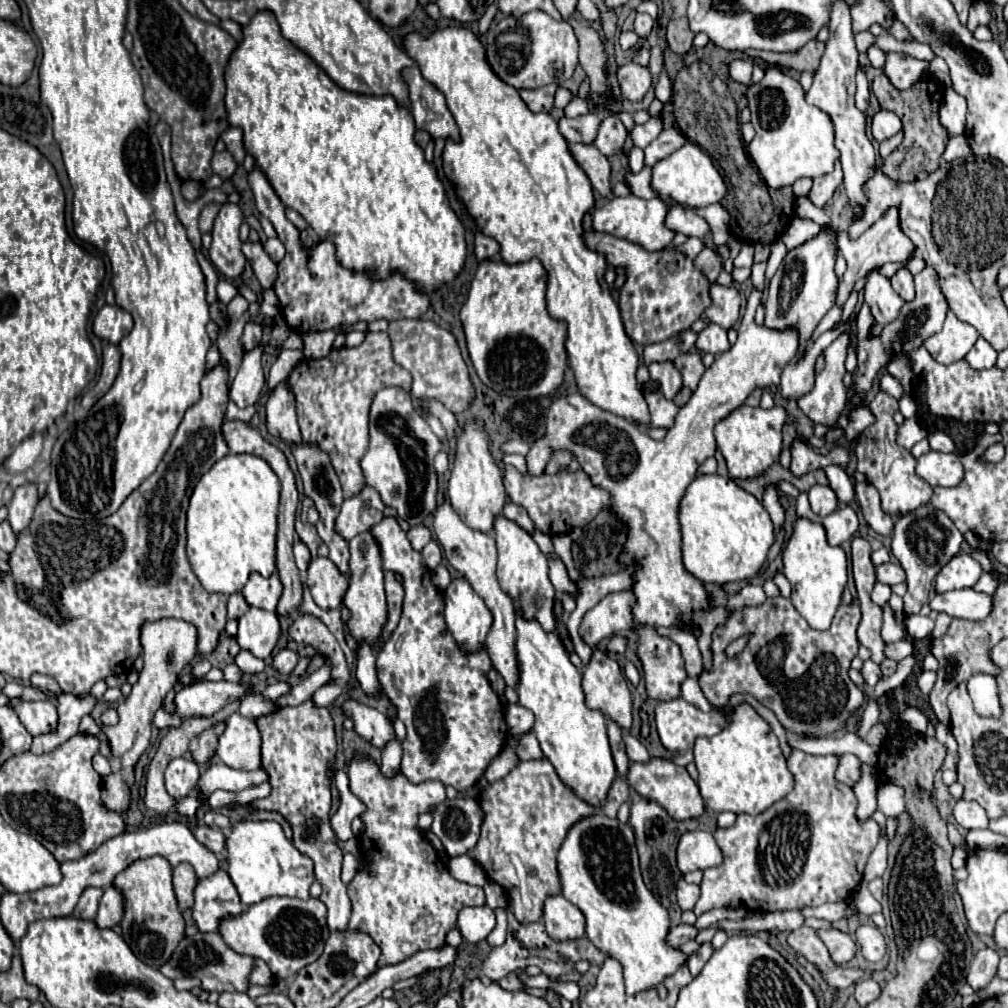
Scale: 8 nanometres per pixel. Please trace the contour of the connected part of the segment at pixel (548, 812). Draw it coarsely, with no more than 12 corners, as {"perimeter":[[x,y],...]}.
{"perimeter":[[548,760],[478,802],[470,858],[520,924],[562,892],[556,856],[596,808]]}

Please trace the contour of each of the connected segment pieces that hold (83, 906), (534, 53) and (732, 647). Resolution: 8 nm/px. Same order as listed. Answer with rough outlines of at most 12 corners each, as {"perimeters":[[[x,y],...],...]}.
{"perimeters":[[[102,888],[80,896],[74,918],[94,920]],[[502,18],[486,34],[494,72],[518,90],[564,84],[578,66],[566,20]],[[750,634],[726,646],[726,656],[736,658],[750,640]]]}

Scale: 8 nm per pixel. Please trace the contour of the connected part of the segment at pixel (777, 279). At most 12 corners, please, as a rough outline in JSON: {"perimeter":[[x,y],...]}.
{"perimeter":[[834,236],[790,250],[764,326],[796,330],[798,356],[836,302]]}

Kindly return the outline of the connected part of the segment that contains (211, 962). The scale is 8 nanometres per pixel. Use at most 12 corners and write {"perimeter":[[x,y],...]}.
{"perimeter":[[218,932],[180,940],[158,970],[206,992],[246,992],[254,958]]}

